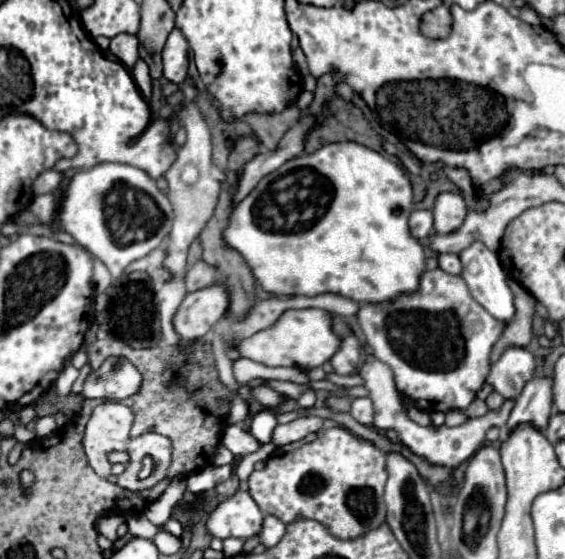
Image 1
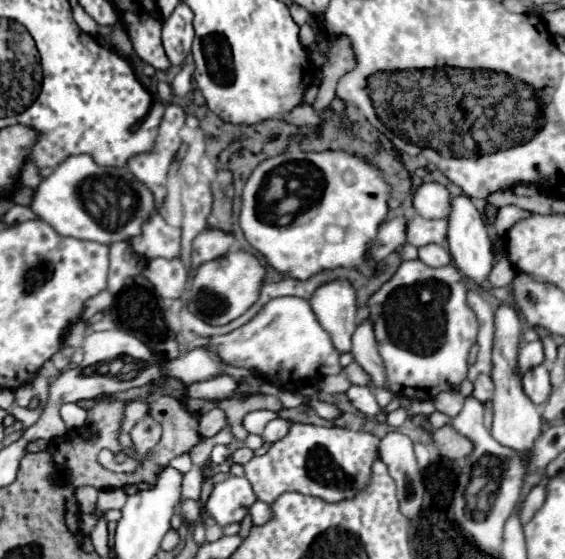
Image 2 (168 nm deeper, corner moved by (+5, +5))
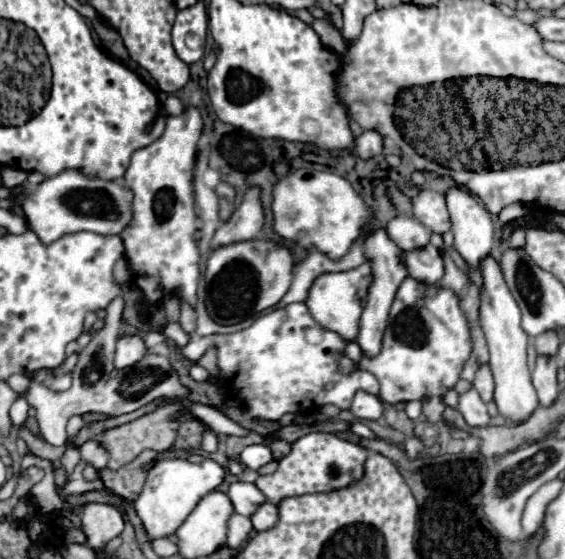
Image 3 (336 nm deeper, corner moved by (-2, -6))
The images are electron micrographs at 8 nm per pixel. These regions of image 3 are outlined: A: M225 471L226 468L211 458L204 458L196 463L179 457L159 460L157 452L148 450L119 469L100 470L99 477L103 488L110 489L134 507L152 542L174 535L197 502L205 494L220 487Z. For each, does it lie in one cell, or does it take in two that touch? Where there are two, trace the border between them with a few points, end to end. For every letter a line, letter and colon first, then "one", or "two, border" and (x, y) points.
A: two, border (157, 458), (147, 469), (146, 477), (138, 496), (130, 503)

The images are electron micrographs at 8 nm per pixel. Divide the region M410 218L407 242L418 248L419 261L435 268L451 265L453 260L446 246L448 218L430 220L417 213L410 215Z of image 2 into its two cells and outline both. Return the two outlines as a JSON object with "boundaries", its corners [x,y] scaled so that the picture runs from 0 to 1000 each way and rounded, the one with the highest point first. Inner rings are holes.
{"boundaries":[[[[738,381],[726,385],[726,390],[727,397],[720,406],[720,433],[724,438],[742,444],[761,436],[789,436],[795,403],[793,390],[761,394],[750,392]]],[[[761,436],[740,444],[742,467],[750,469],[761,478],[788,478],[798,474],[802,465],[789,436]]]]}

